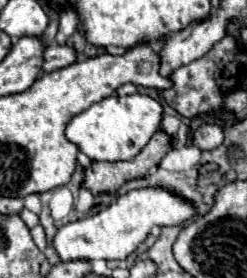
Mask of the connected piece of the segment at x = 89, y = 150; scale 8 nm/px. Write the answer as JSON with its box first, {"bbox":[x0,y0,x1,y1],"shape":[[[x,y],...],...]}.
{"bbox":[66,94,162,162],"shape":[[[132,94],[124,98],[108,96],[72,118],[66,126],[66,138],[94,162],[132,160],[148,144],[152,134],[160,130],[160,120],[162,106],[148,94]]]}

